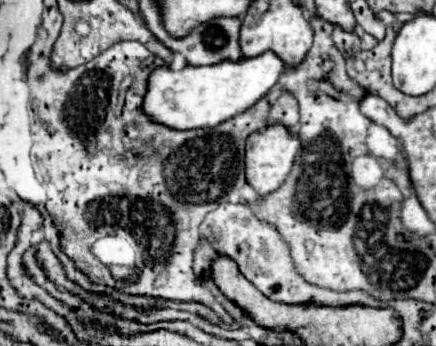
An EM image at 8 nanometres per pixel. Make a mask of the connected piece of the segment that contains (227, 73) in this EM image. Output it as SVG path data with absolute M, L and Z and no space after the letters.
M271 51L253 59L241 59L237 63L223 61L221 65L207 67L187 65L181 71L173 71L163 65L149 75L147 93L141 107L153 123L165 125L169 129L213 129L233 115L239 115L253 107L261 97L269 93L281 73L283 63Z

